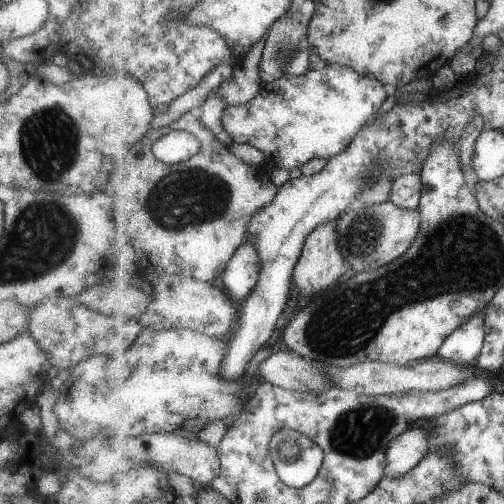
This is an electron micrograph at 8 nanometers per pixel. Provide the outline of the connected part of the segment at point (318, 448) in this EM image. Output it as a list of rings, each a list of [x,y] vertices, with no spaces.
[[[293,429],[277,433],[270,451],[280,479],[298,489],[317,478],[326,453],[321,445]]]

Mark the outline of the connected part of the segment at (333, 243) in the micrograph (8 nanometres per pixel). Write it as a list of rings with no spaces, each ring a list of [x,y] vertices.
[[[339,216],[337,220],[328,222],[322,227],[316,228],[307,239],[305,246],[303,247],[300,260],[297,263],[296,271],[294,272],[293,285],[298,293],[298,296],[305,296],[305,298],[313,298],[317,296],[319,292],[325,292],[327,288],[331,288],[345,272],[347,272],[347,262],[345,262],[344,256],[341,254],[341,249],[338,240],[338,230],[336,226],[338,225],[338,220],[342,217]]]

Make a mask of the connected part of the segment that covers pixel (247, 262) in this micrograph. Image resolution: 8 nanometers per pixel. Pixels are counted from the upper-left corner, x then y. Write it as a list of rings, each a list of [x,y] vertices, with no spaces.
[[[245,241],[219,280],[238,303],[246,300],[258,285],[262,271],[259,256],[258,248],[251,241]]]

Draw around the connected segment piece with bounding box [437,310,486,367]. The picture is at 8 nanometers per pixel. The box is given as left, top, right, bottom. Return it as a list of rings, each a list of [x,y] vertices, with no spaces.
[[[486,312],[472,316],[448,336],[437,354],[437,358],[454,362],[464,367],[476,366],[486,341]]]

